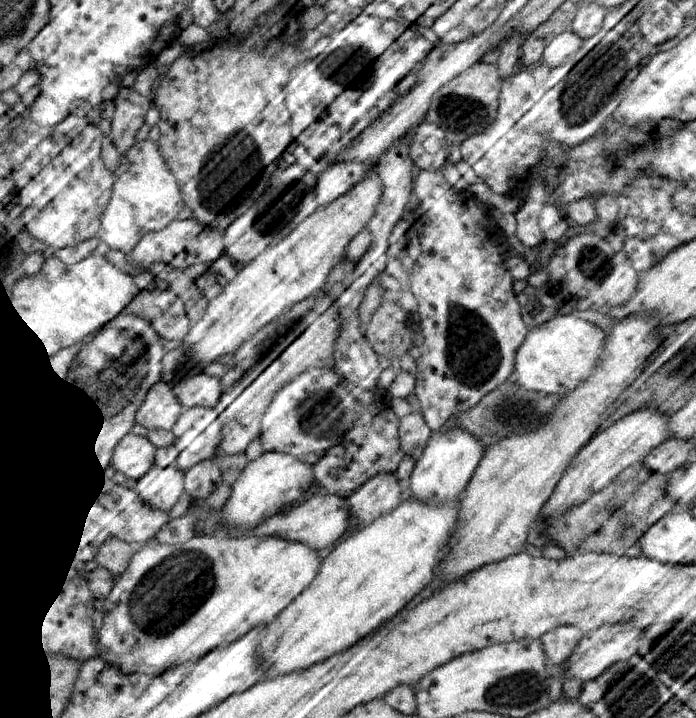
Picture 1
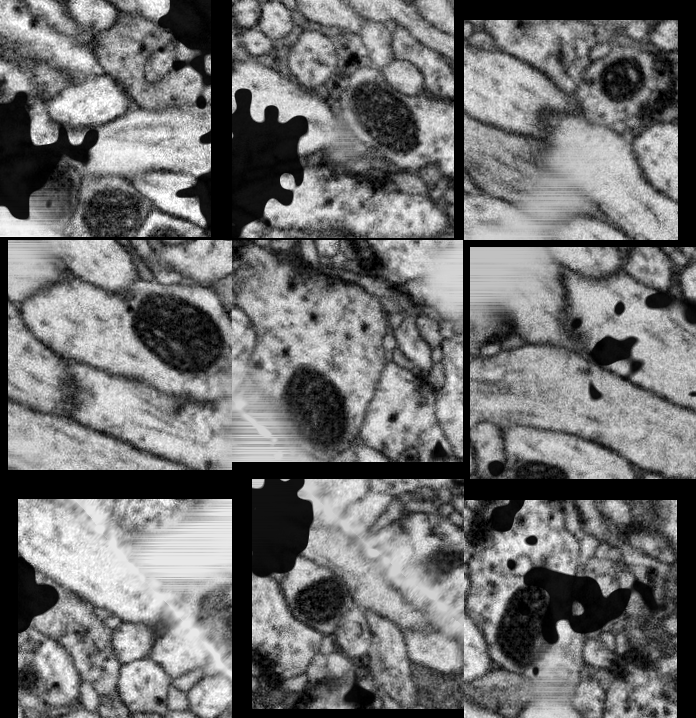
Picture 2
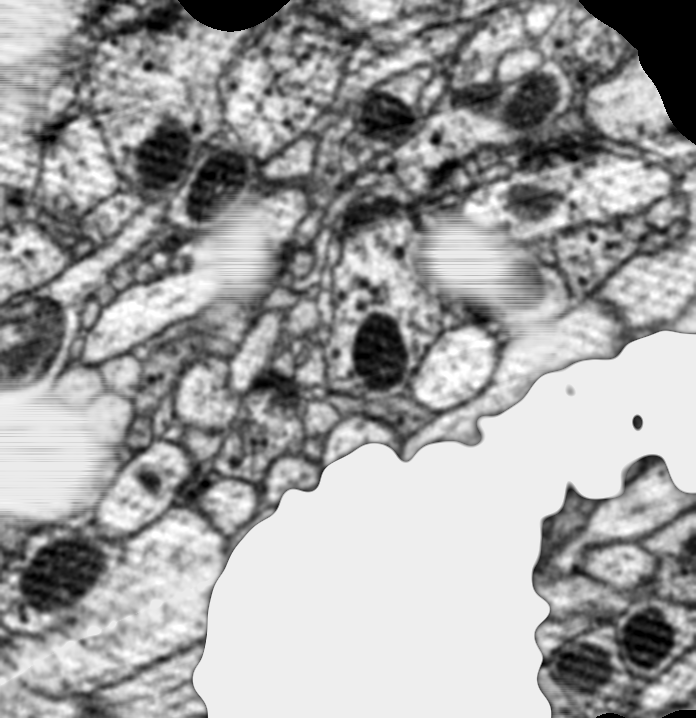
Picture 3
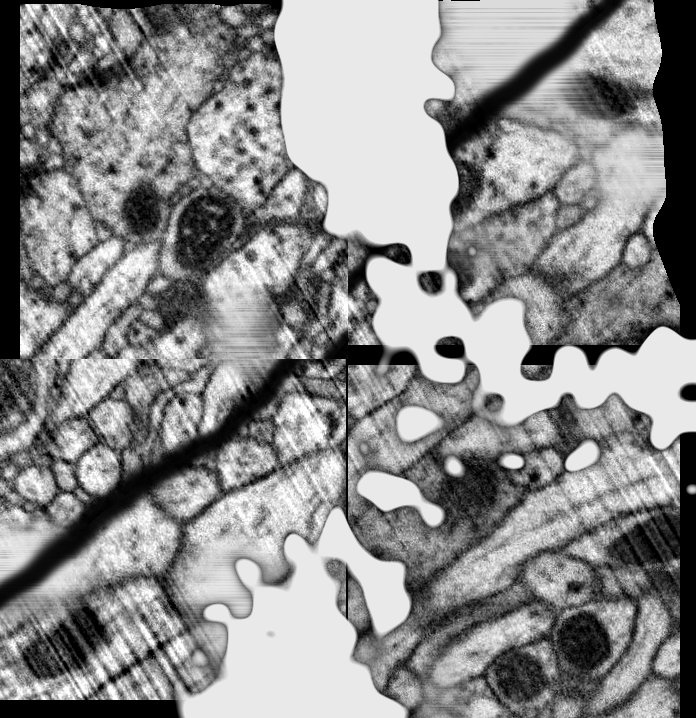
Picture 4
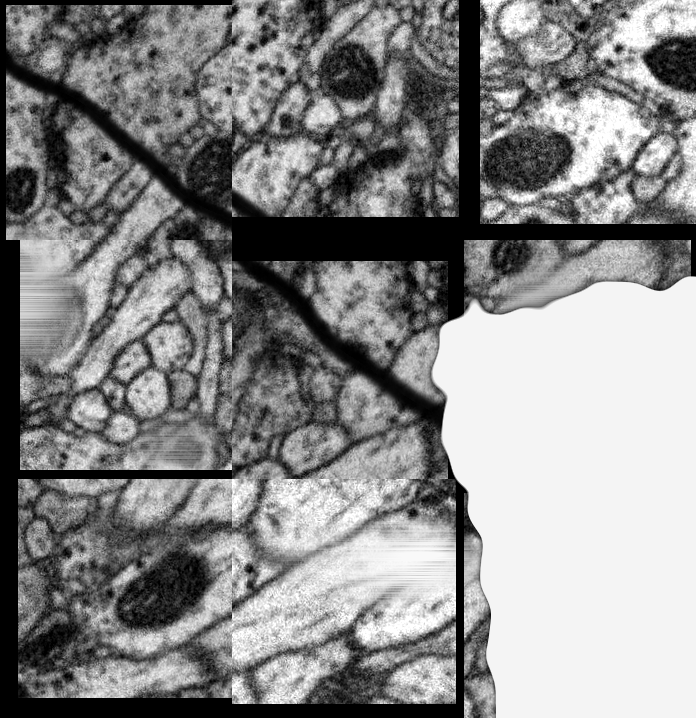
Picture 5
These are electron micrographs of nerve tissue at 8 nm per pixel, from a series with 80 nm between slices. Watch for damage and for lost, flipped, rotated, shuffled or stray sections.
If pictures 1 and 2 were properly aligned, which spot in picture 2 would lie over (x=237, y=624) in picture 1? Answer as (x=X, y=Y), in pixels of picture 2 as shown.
(x=114, y=369)

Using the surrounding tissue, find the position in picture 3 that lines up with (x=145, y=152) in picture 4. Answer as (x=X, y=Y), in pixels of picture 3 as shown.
(x=172, y=102)

